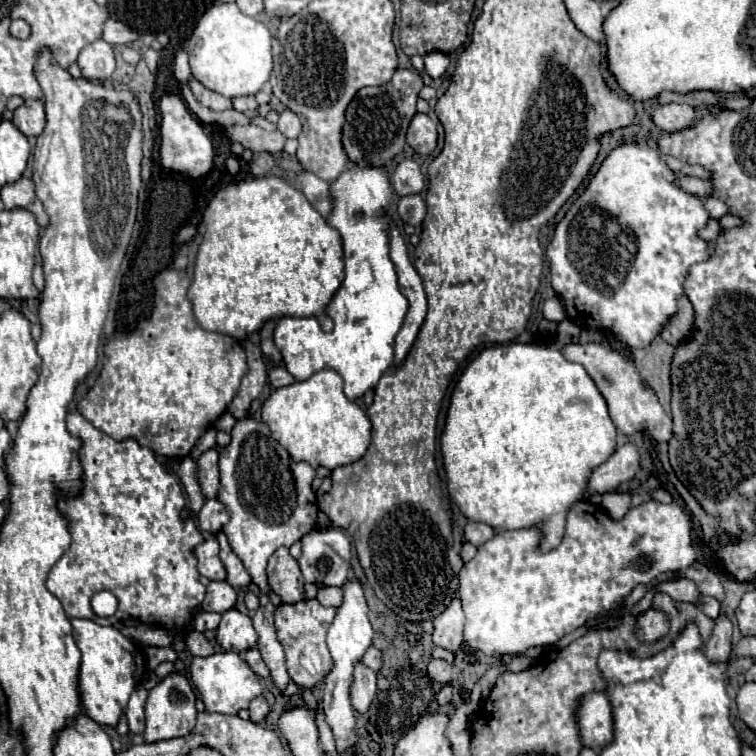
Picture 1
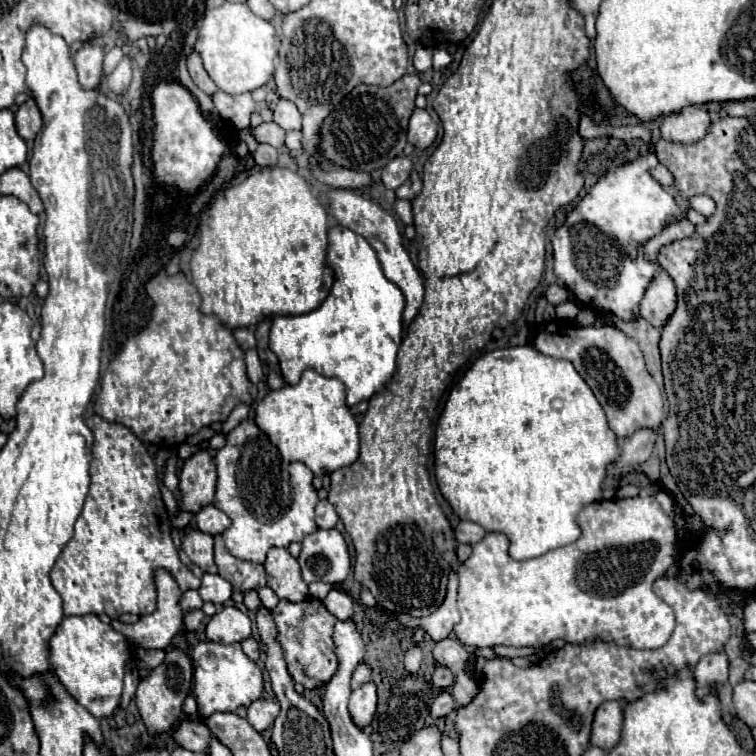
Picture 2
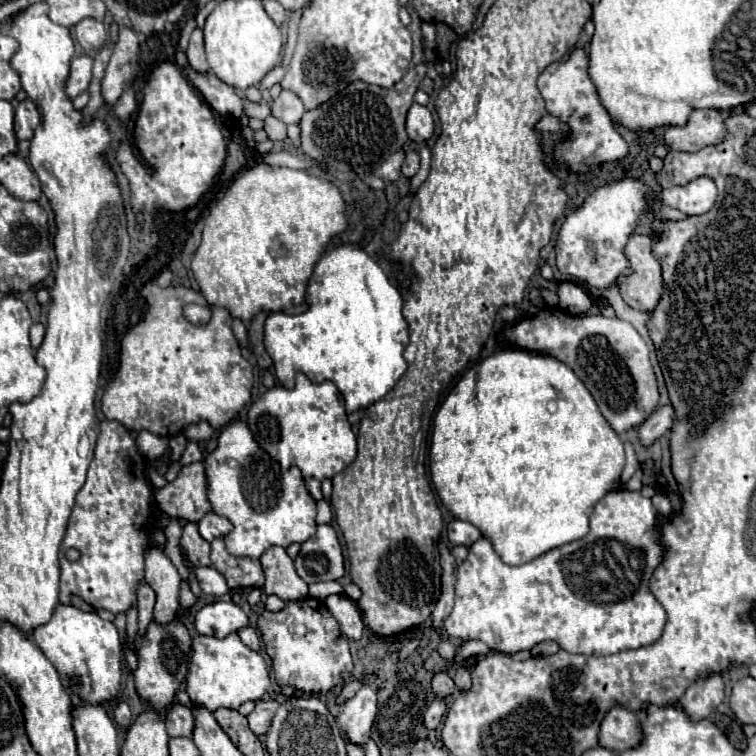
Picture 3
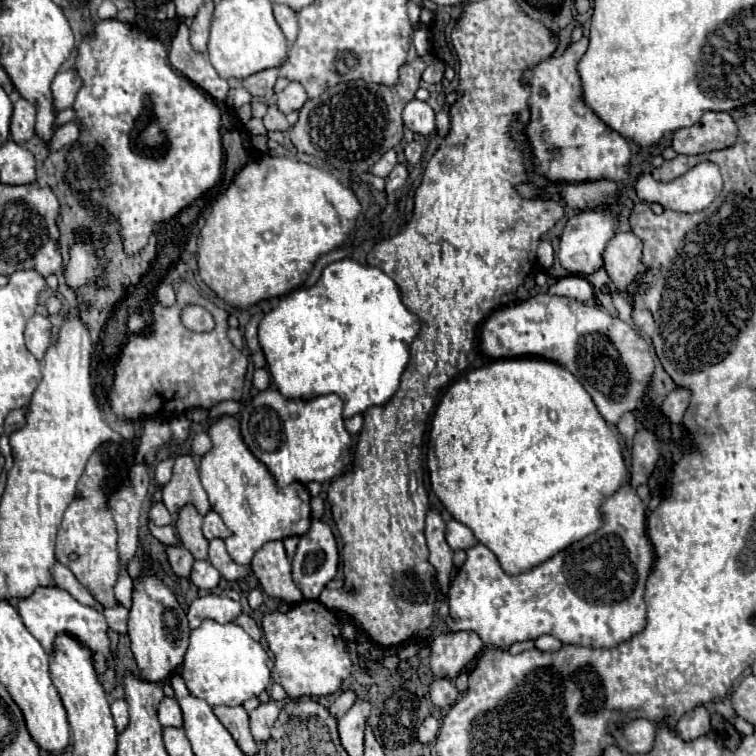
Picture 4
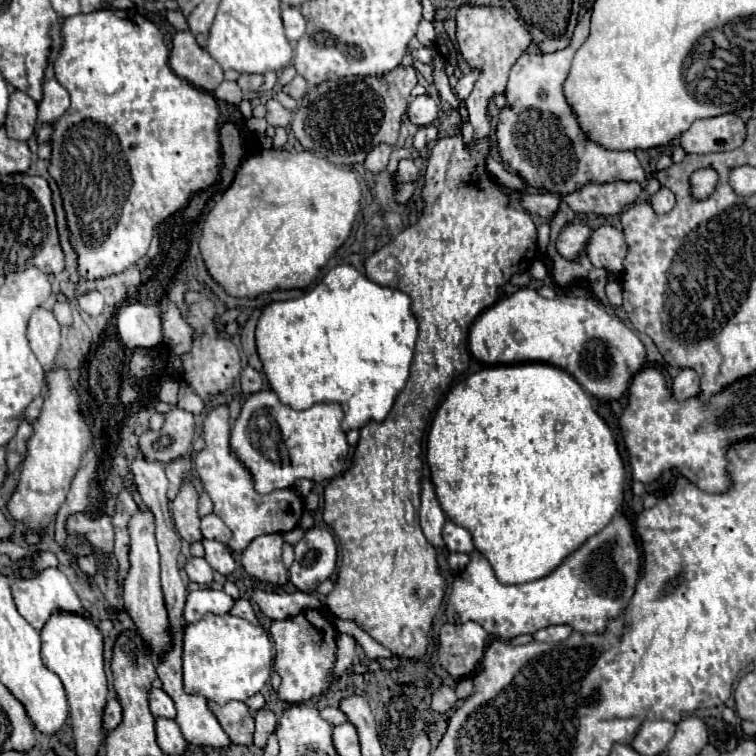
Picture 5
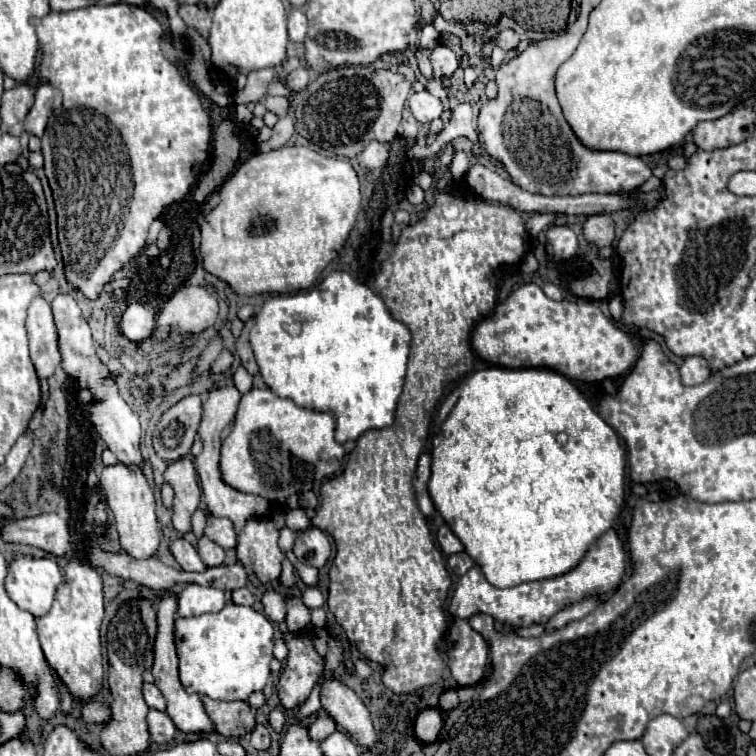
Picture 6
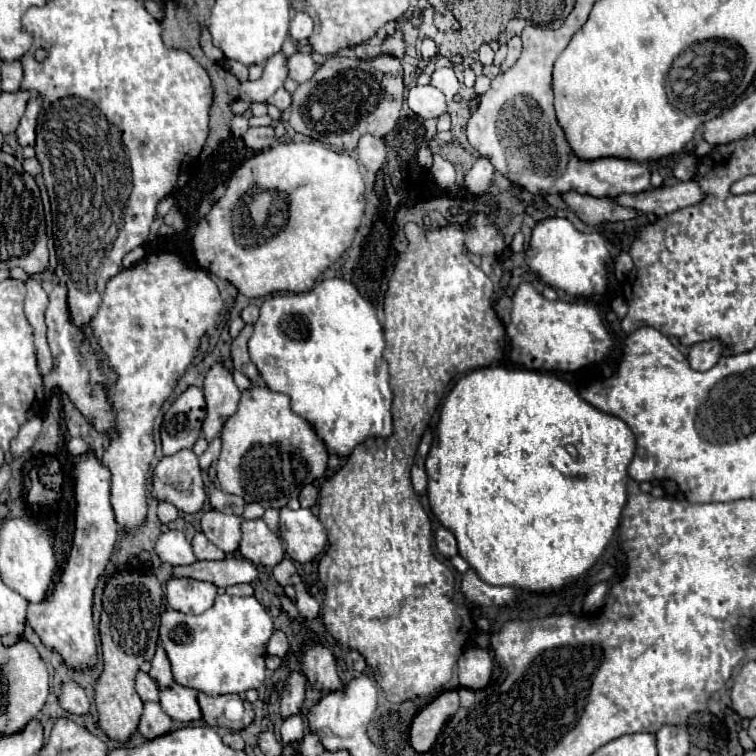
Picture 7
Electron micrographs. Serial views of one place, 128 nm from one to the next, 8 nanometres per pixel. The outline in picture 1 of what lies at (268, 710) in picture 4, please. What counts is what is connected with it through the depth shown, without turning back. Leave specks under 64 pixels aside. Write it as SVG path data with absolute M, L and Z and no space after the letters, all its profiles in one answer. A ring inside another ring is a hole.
M258 696L256 700L252 700L252 704L250 704L250 708L248 708L248 712L250 712L250 720L256 722L256 724L262 724L262 722L266 720L268 710L270 710L270 706L268 706L266 698L264 698L264 696Z

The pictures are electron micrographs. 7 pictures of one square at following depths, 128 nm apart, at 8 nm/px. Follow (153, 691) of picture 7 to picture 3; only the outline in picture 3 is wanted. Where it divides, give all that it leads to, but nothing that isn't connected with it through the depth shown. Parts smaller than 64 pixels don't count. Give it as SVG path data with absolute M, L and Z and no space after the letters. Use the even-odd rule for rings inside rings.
M174 702L166 712L166 730L170 736L192 736L194 716L192 710Z

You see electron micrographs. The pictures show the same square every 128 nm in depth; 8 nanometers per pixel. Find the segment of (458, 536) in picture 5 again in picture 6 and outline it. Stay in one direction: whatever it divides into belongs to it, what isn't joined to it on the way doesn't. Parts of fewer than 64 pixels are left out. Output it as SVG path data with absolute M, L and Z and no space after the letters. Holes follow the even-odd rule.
M442 524L440 530L438 530L438 544L440 544L442 552L448 554L448 556L450 556L450 554L458 554L458 552L464 550L462 542L454 536L454 532L452 532L446 524Z

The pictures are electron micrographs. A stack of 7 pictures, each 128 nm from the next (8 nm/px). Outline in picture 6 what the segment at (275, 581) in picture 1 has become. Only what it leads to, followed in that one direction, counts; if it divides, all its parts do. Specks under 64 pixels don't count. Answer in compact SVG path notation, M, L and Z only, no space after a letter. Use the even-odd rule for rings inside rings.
M252 518L240 532L236 546L238 560L252 568L260 582L280 578L280 562L284 552L278 546L278 530L270 518Z

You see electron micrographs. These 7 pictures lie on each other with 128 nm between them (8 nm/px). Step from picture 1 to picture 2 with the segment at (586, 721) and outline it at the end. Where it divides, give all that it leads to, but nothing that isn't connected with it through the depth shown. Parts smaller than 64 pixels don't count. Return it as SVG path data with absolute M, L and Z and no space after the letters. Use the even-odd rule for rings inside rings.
M604 702L594 716L592 724L592 738L590 744L604 748L606 752L612 750L622 736L624 724L624 708L620 702Z

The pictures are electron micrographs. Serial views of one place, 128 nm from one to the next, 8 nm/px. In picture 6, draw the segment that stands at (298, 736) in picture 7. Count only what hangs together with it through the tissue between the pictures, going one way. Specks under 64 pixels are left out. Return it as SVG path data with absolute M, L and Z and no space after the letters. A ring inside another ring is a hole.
M316 686L316 688L312 690L310 698L300 706L296 718L298 718L298 720L306 720L306 718L310 718L312 714L320 712L320 708L322 708L322 704L320 704L320 690L318 690L318 686Z

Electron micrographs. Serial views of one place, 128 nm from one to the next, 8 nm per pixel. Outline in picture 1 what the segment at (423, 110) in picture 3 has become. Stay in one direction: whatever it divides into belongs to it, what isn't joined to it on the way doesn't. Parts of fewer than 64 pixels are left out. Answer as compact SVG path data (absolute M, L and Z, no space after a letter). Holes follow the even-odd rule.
M416 114L410 122L406 142L418 154L430 154L436 148L436 124L430 120L428 114Z

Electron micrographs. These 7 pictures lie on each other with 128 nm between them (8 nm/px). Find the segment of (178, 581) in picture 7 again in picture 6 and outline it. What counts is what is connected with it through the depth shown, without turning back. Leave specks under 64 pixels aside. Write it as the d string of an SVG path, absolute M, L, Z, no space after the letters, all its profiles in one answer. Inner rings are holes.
M188 584L178 594L178 616L200 616L206 612L218 612L224 608L224 592L218 588L204 588Z

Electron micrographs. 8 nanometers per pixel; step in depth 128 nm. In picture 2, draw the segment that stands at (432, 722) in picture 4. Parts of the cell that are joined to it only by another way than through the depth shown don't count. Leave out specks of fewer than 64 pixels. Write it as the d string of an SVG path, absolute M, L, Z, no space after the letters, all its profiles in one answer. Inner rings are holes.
M442 692L442 694L438 694L436 700L434 700L434 704L432 704L432 708L430 708L430 716L432 716L432 718L448 716L450 712L454 712L454 708L456 708L456 702L454 702L452 694Z

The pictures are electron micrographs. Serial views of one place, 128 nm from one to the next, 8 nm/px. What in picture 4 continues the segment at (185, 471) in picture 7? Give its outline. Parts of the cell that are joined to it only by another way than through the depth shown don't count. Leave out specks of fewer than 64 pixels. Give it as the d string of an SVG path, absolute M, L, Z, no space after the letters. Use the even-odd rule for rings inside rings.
M186 504L180 508L176 530L182 540L182 546L188 548L196 560L208 558L208 540L202 534L202 516L192 504Z

